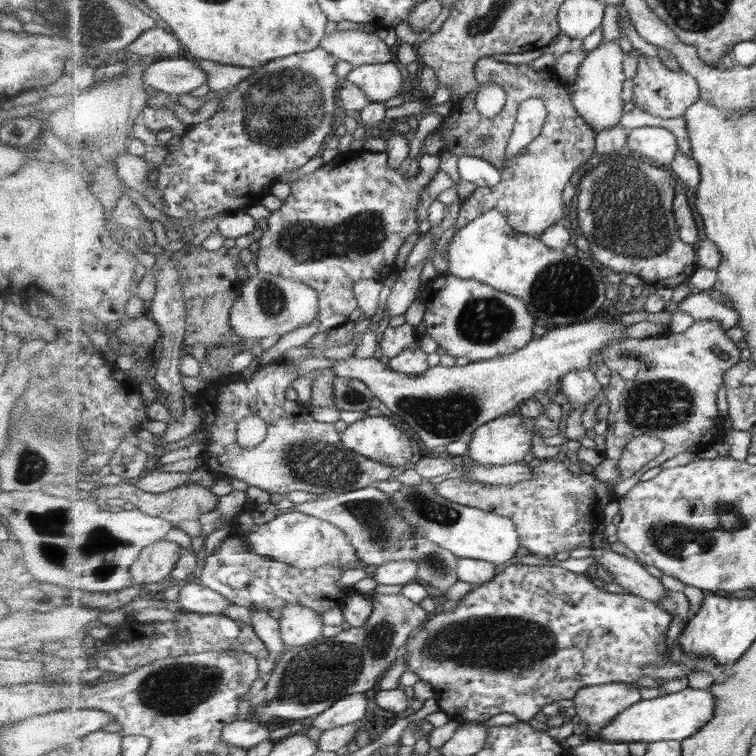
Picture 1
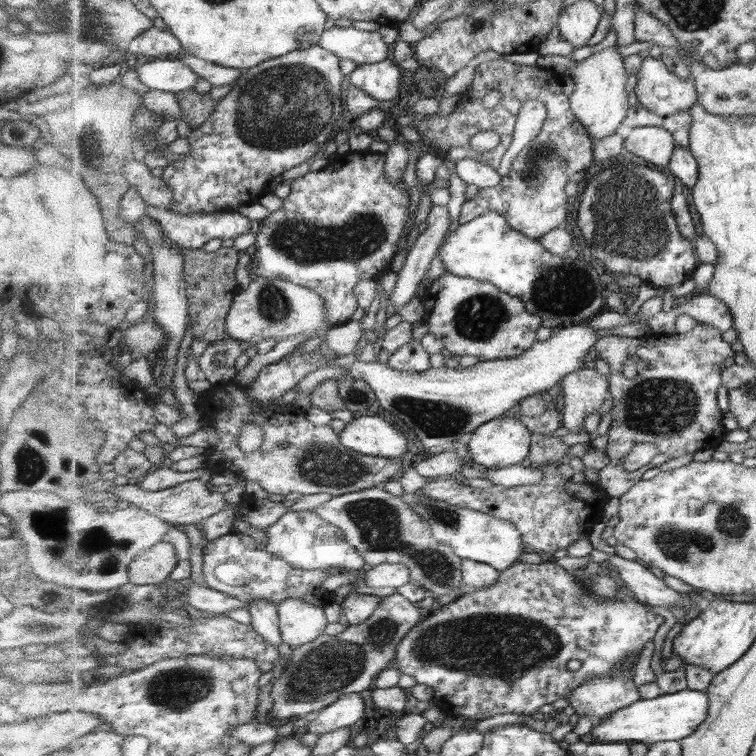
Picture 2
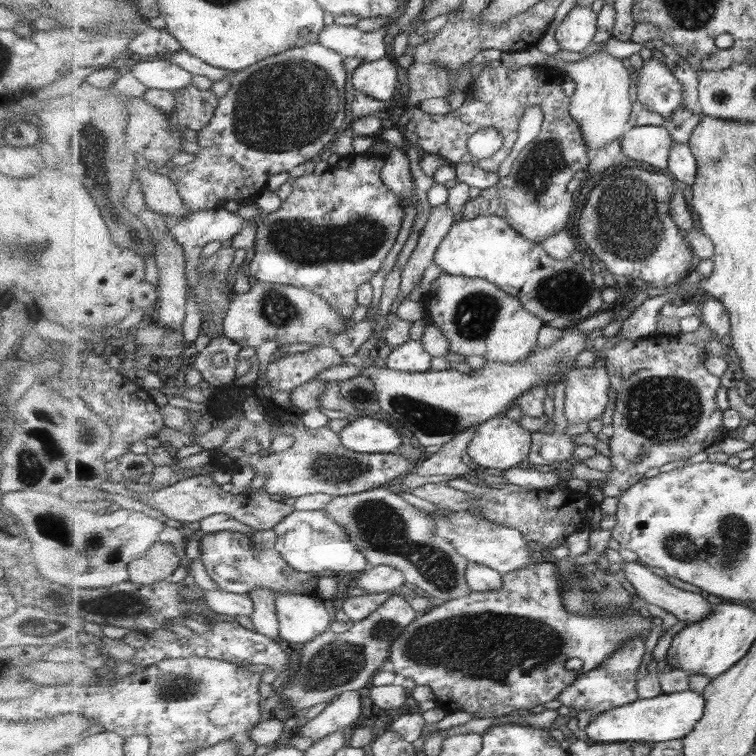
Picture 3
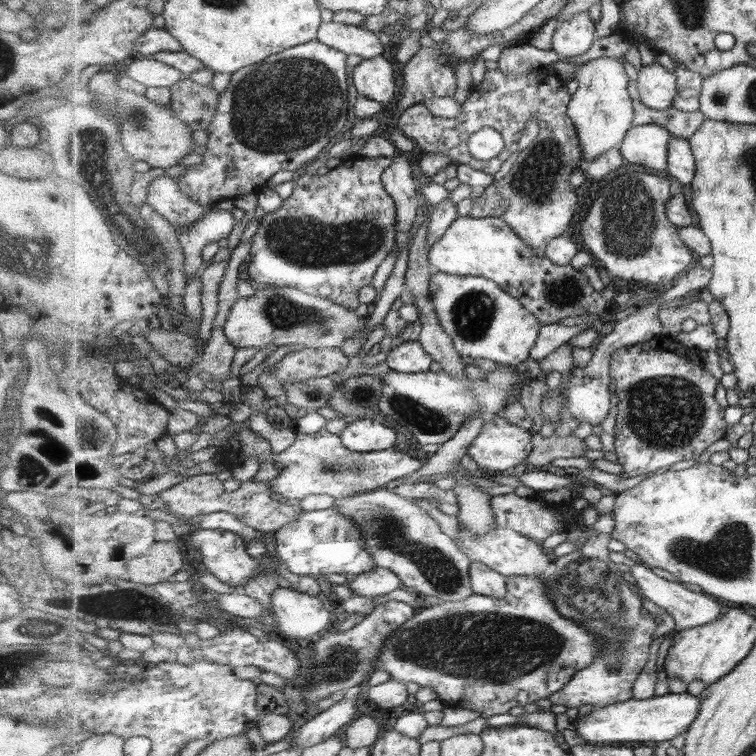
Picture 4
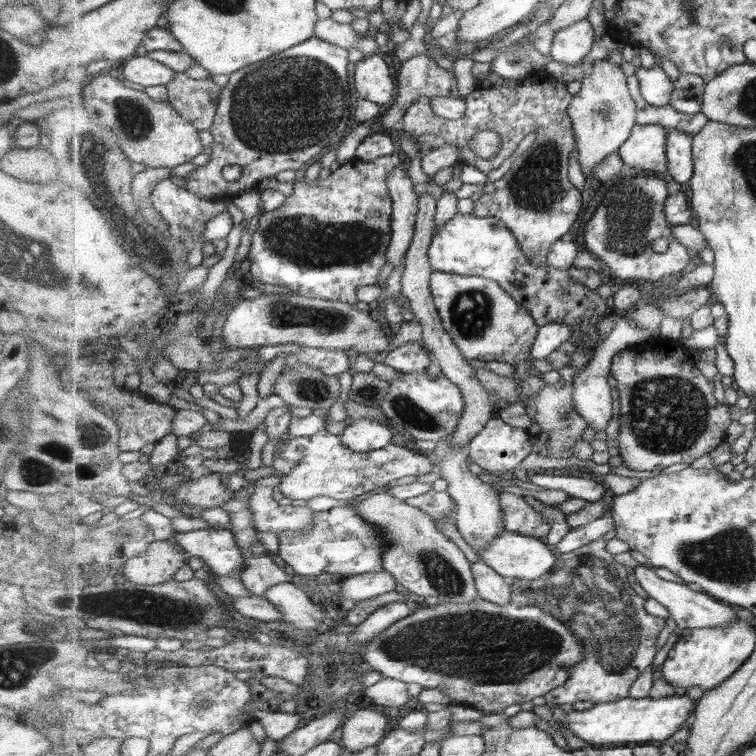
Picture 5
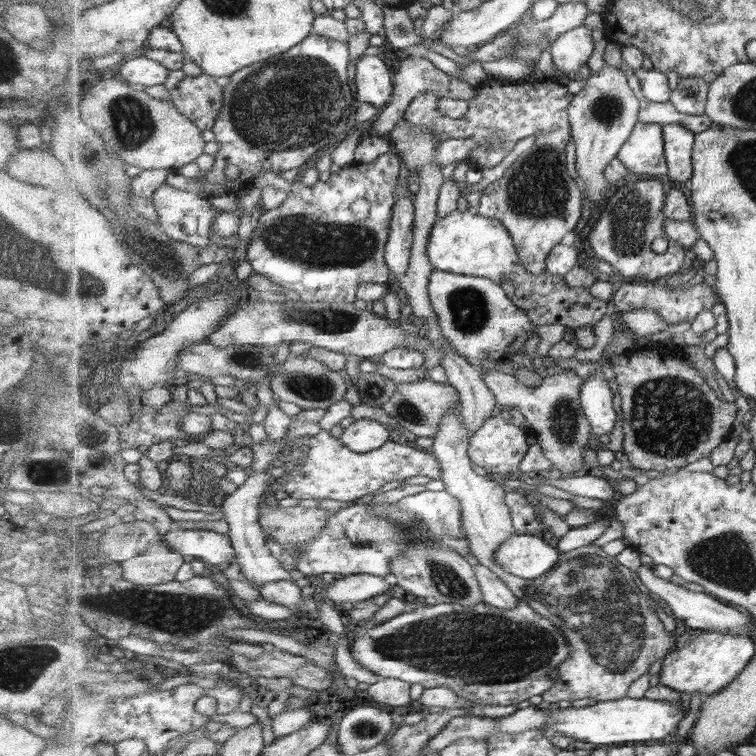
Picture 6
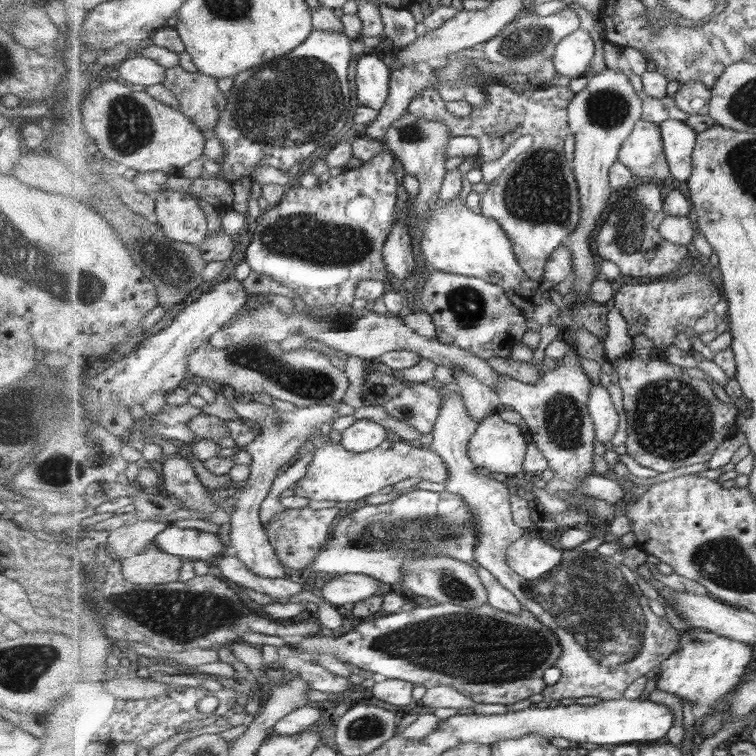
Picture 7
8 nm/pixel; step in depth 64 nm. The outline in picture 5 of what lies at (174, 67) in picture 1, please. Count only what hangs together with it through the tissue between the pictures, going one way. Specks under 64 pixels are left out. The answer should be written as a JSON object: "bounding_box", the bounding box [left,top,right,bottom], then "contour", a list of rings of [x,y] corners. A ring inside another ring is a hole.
{"bounding_box":[123,56,177,87],"contour":[[[132,56],[123,65],[124,78],[143,87],[166,86],[177,74],[171,68],[165,66],[165,64],[146,56]]]}

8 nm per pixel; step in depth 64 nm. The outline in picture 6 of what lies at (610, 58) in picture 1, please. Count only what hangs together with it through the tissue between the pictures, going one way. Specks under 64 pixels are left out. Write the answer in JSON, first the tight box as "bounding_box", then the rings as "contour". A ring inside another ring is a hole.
{"bounding_box":[568,64,642,205],"contour":[[[606,64],[599,72],[590,74],[583,90],[572,100],[568,113],[572,140],[576,145],[575,165],[578,178],[584,182],[584,198],[593,205],[599,205],[605,199],[611,186],[606,177],[606,168],[618,158],[623,145],[634,133],[641,110],[642,102],[630,85],[628,74]]]}

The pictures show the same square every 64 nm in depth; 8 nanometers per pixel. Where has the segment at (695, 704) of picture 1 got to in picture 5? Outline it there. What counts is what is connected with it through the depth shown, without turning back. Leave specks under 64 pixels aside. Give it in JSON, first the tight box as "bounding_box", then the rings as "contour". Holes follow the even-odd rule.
{"bounding_box":[562,694,693,747],"contour":[[[674,694],[659,699],[622,698],[618,701],[594,704],[584,711],[573,710],[564,717],[562,726],[570,729],[577,737],[590,745],[599,747],[625,742],[651,742],[651,740],[666,741],[689,720],[693,714],[693,700],[686,695]]]}

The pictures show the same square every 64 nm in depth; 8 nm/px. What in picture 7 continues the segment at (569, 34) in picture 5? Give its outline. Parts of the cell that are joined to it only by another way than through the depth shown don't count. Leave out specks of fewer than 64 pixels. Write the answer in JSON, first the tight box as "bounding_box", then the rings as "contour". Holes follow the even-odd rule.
{"bounding_box":[552,30,595,78],"contour":[[[576,30],[560,42],[552,61],[556,72],[562,77],[581,78],[585,72],[592,71],[595,58],[595,40],[585,30]]]}

